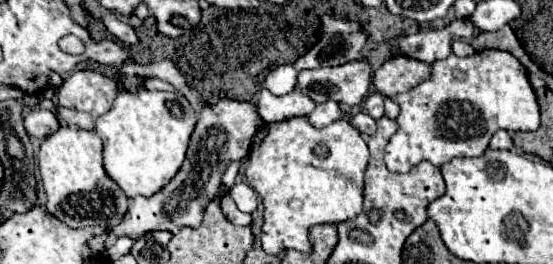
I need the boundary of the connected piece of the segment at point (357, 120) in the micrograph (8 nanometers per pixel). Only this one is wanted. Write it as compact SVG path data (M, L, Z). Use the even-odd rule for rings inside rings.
M356 113L350 117L350 123L364 135L372 135L376 131L376 121L368 113Z

